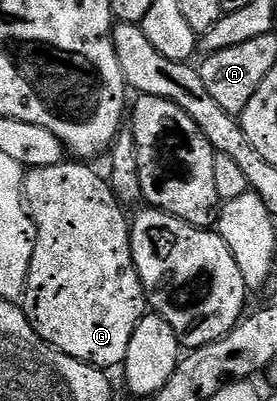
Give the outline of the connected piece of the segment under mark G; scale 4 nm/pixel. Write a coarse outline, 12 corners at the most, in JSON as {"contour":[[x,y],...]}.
{"contour":[[74,159],[25,170],[20,305],[53,349],[123,364],[146,292],[127,210]]}

